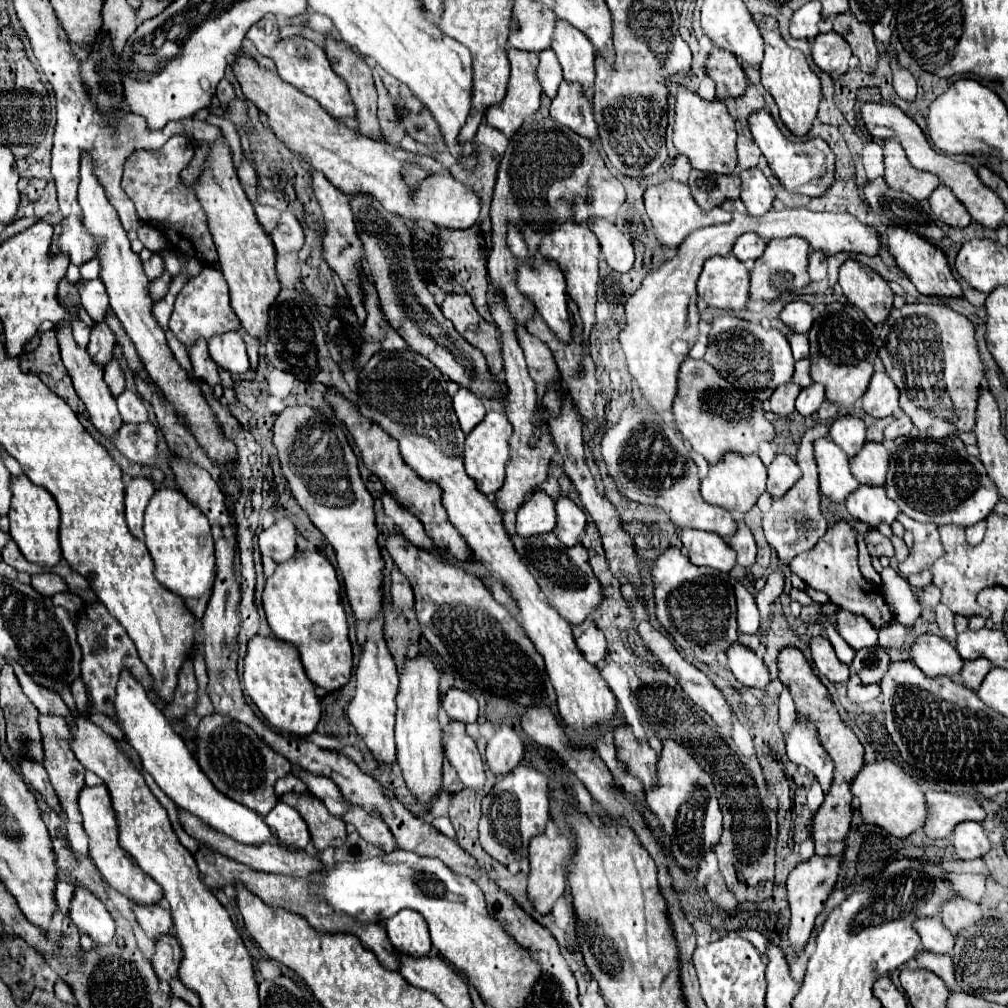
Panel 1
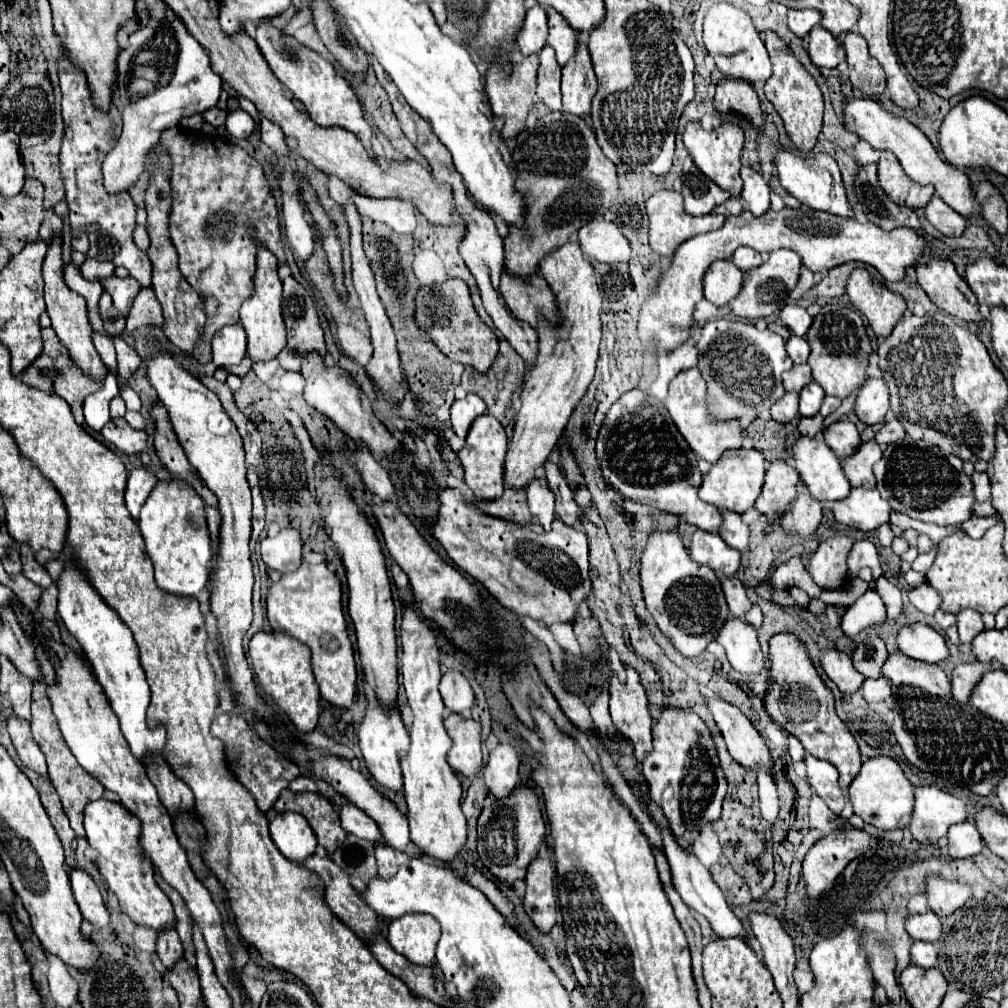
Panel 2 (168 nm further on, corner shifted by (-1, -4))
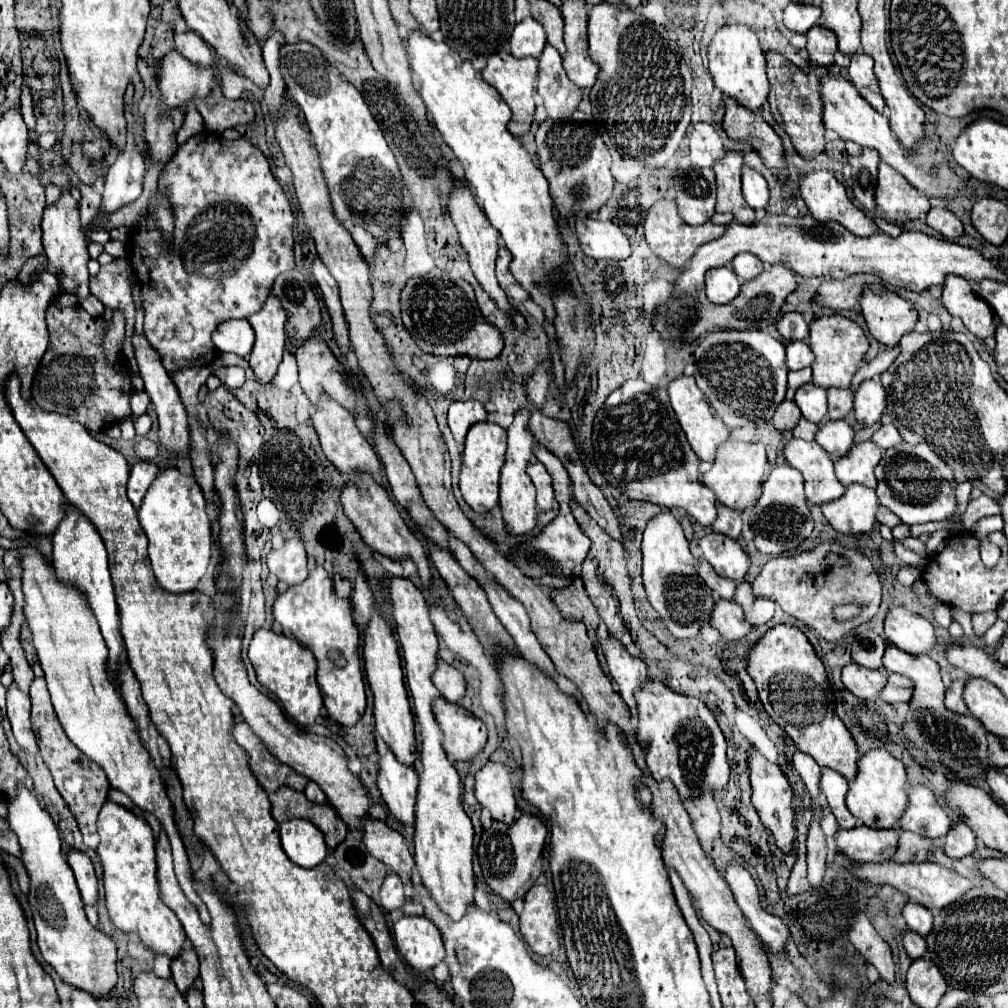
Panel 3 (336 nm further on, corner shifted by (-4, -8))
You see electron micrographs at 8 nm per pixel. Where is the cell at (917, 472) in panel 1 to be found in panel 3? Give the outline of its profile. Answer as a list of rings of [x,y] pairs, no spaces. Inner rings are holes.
[[[901,442],[893,448],[887,448],[881,464],[875,470],[877,478],[877,498],[893,514],[897,514],[905,524],[925,524],[949,520],[957,510],[953,470],[925,444],[911,446]]]

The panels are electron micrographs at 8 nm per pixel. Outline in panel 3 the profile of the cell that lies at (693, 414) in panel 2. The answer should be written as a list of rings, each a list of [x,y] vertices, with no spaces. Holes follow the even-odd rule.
[[[681,376],[671,382],[671,402],[673,402],[673,410],[677,414],[677,420],[683,428],[683,432],[687,434],[687,440],[689,440],[691,448],[695,450],[695,454],[699,456],[699,460],[713,462],[719,444],[729,440],[729,428],[717,418],[717,414],[713,414],[713,408],[709,406],[707,396],[699,390],[693,376]]]

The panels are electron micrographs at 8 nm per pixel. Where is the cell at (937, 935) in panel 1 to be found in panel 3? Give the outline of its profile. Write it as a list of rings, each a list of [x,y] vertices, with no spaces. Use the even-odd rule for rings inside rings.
[[[907,902],[903,908],[903,918],[905,918],[909,930],[913,930],[921,936],[927,936],[933,928],[933,914],[931,914],[931,910],[925,910],[925,906]]]

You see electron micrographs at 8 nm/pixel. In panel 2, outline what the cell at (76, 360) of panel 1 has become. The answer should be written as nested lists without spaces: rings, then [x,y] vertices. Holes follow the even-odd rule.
[[[54,234],[44,258],[44,282],[46,282],[46,310],[52,320],[52,328],[56,330],[62,344],[68,348],[70,356],[78,362],[78,366],[94,380],[104,382],[106,366],[100,360],[94,344],[92,344],[92,326],[88,322],[88,304],[86,298],[78,292],[72,292],[64,282],[64,262],[62,262],[62,236]]]

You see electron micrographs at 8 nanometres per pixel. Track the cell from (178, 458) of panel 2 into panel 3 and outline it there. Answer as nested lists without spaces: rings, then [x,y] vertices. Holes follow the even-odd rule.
[[[133,336],[133,348],[135,348],[135,360],[137,360],[137,366],[139,366],[139,372],[141,372],[141,378],[145,382],[145,392],[149,394],[153,406],[155,406],[155,412],[157,412],[157,420],[159,420],[159,442],[169,450],[169,452],[175,452],[175,454],[183,454],[187,456],[189,454],[189,444],[191,444],[191,432],[189,432],[189,420],[187,420],[187,410],[179,398],[179,392],[175,388],[175,384],[171,382],[167,370],[163,368],[161,360],[157,358],[157,352],[149,346],[147,338],[145,336]]]

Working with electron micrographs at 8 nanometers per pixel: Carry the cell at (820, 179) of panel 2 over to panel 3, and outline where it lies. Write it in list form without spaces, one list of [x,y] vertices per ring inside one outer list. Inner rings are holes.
[[[813,170],[809,174],[805,174],[799,180],[799,194],[805,200],[809,212],[819,220],[819,222],[827,222],[827,220],[837,220],[843,226],[847,226],[849,232],[857,234],[857,236],[869,236],[875,232],[875,224],[869,216],[865,216],[857,206],[853,206],[853,202],[847,198],[845,186],[835,178],[835,174],[831,170]]]

